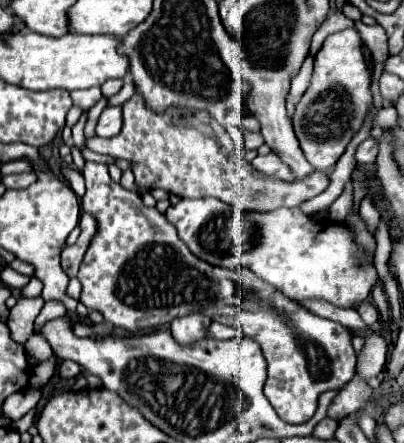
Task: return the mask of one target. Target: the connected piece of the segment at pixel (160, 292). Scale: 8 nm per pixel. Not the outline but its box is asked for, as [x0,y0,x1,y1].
[78,162,356,424]

